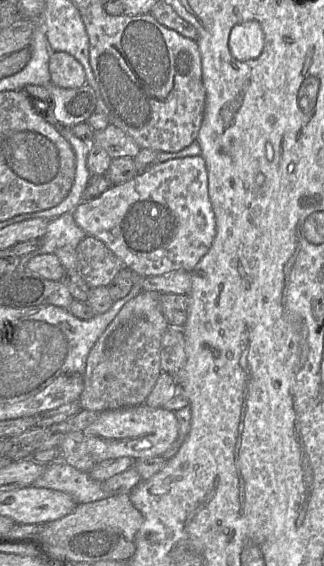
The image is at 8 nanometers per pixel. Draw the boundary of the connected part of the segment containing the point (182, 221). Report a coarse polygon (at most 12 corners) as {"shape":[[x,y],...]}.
{"shape":[[204,159],[157,163],[75,222],[138,276],[191,272],[216,235]]}

